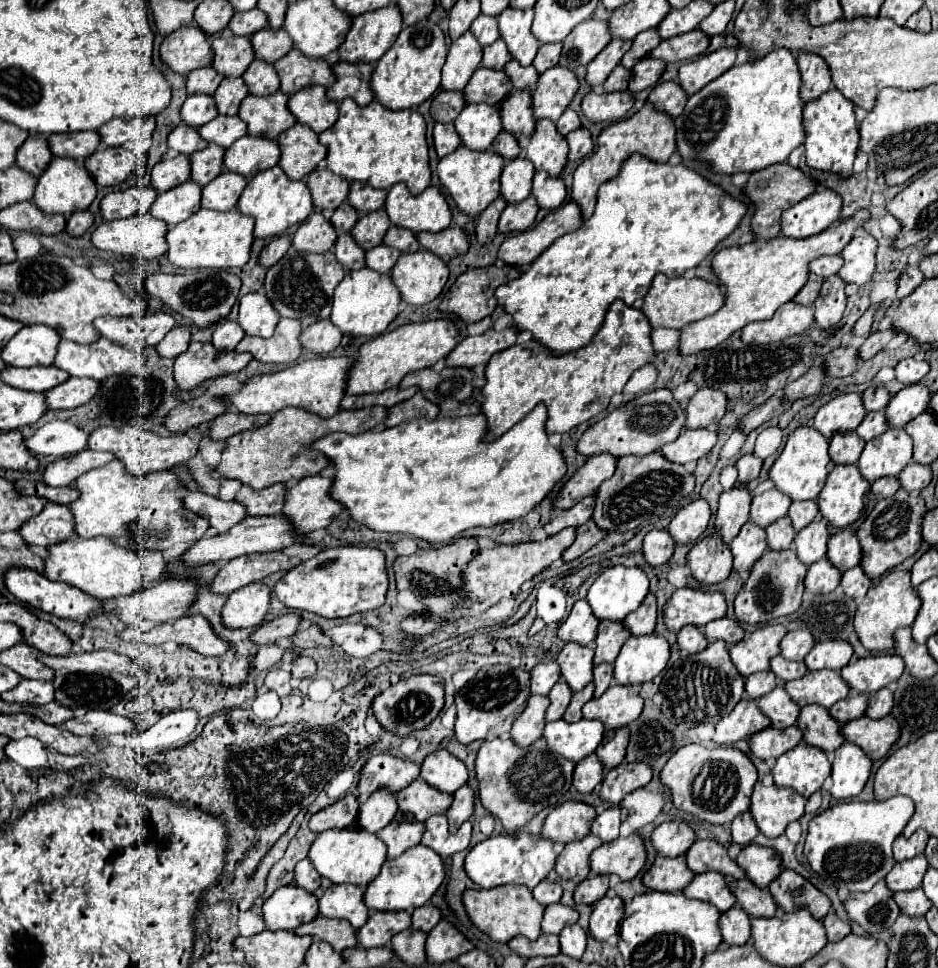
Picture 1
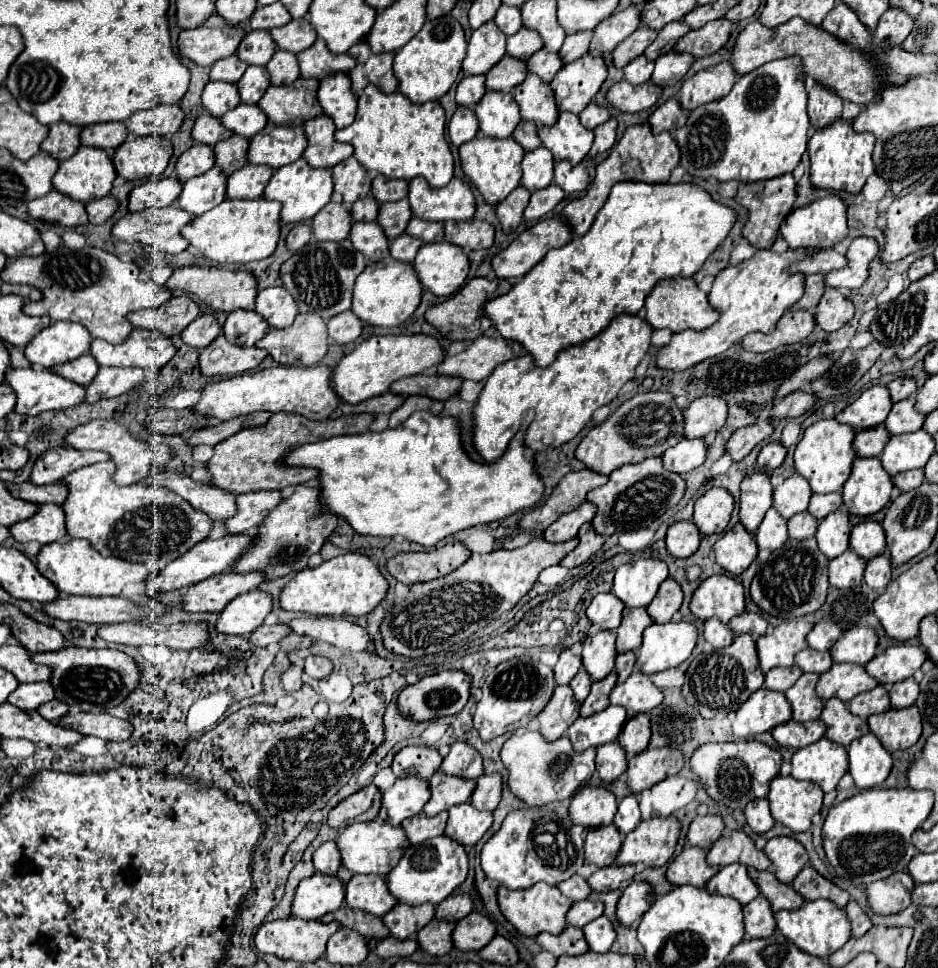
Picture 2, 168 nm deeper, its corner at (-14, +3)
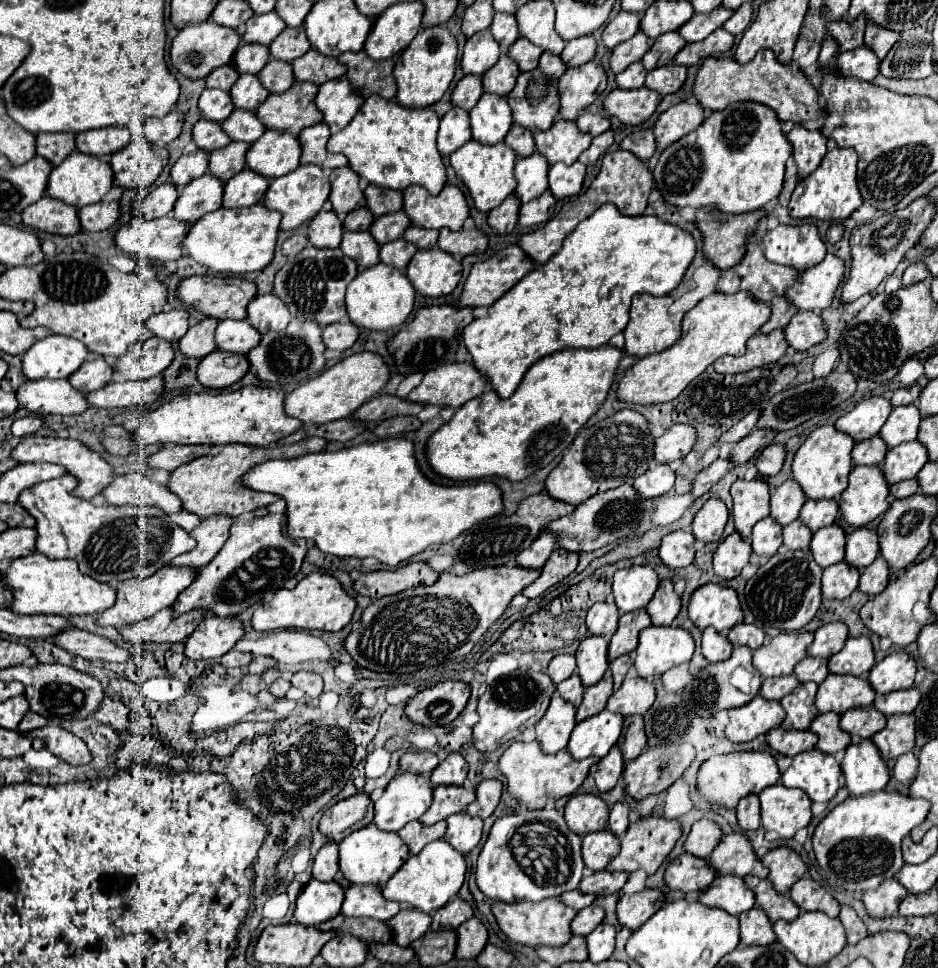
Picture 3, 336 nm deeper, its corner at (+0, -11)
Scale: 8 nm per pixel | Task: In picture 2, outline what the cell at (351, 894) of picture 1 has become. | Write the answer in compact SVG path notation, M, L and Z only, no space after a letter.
M352 876L346 884L346 906L370 912L374 916L384 916L392 906L396 906L396 898L392 898L386 878L382 876Z

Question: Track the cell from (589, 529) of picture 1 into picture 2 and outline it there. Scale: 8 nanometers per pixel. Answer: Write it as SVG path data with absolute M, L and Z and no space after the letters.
M584 524L578 530L578 546L560 562L560 566L576 568L576 566L584 564L592 554L596 554L602 548L602 544L604 544L604 536L596 534L590 524Z

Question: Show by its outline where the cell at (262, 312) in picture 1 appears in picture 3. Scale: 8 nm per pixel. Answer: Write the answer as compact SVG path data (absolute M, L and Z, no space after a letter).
M266 294L266 296L256 296L250 304L248 304L248 318L246 318L260 334L266 332L280 332L288 326L288 322L292 320L290 312L286 312L286 304L282 304L282 300L278 300L278 296L274 294Z

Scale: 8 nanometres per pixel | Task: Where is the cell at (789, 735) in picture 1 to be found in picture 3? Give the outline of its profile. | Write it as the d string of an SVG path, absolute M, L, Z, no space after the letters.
M770 730L766 734L766 742L768 746L784 756L796 756L800 752L812 750L814 744L818 742L818 736L814 736L814 732L810 730Z

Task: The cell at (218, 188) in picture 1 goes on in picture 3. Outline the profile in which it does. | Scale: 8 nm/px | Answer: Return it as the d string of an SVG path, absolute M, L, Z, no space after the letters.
M244 168L232 176L224 186L224 206L226 208L246 208L262 200L268 188L268 180L250 168Z

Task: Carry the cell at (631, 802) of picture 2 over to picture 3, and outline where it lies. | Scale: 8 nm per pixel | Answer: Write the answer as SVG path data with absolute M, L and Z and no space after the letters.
M616 802L610 808L610 820L608 820L608 830L616 836L622 836L628 828L628 806L624 802Z

